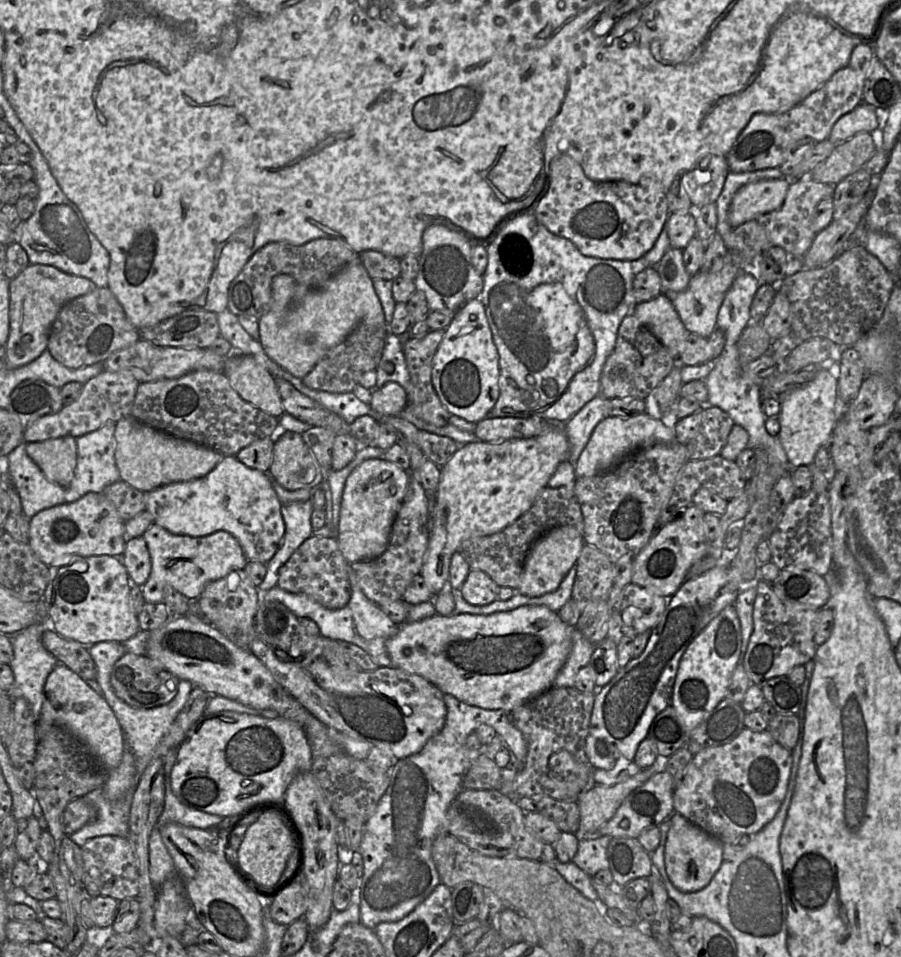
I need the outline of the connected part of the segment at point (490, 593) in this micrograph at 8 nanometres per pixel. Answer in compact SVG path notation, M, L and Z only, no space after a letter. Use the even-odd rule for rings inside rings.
M470 570L458 592L467 603L484 606L498 600L499 589L484 572Z

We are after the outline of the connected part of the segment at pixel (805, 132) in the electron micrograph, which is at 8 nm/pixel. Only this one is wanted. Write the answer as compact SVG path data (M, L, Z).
M857 45L848 63L798 104L778 113L760 112L751 117L726 155L730 172L744 173L779 168L786 150L799 140L827 140L833 125L843 115L855 109L863 100L864 82L874 60L874 49Z

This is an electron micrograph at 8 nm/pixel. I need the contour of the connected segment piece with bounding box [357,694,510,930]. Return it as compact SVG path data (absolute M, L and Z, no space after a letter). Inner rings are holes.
M444 694L443 700L447 709L443 728L432 736L419 752L395 761L387 772L390 777L389 786L374 813L364 824L361 843L357 849L364 863L360 884L360 923L373 930L381 922L396 922L404 918L441 883L431 848L439 835L448 833L448 808L463 790L463 779L471 765L482 754L494 759L495 754L504 747L502 740L509 737L510 714L504 710L488 710L468 705L449 694ZM482 724L491 726L497 736L491 744L482 749L470 750L466 746L466 739Z

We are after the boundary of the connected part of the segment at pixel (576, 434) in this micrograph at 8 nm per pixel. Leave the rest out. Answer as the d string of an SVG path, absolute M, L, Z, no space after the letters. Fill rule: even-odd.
M602 395L596 396L564 423L564 432L569 443L567 460L573 467L587 445L594 428L605 418L605 400Z

